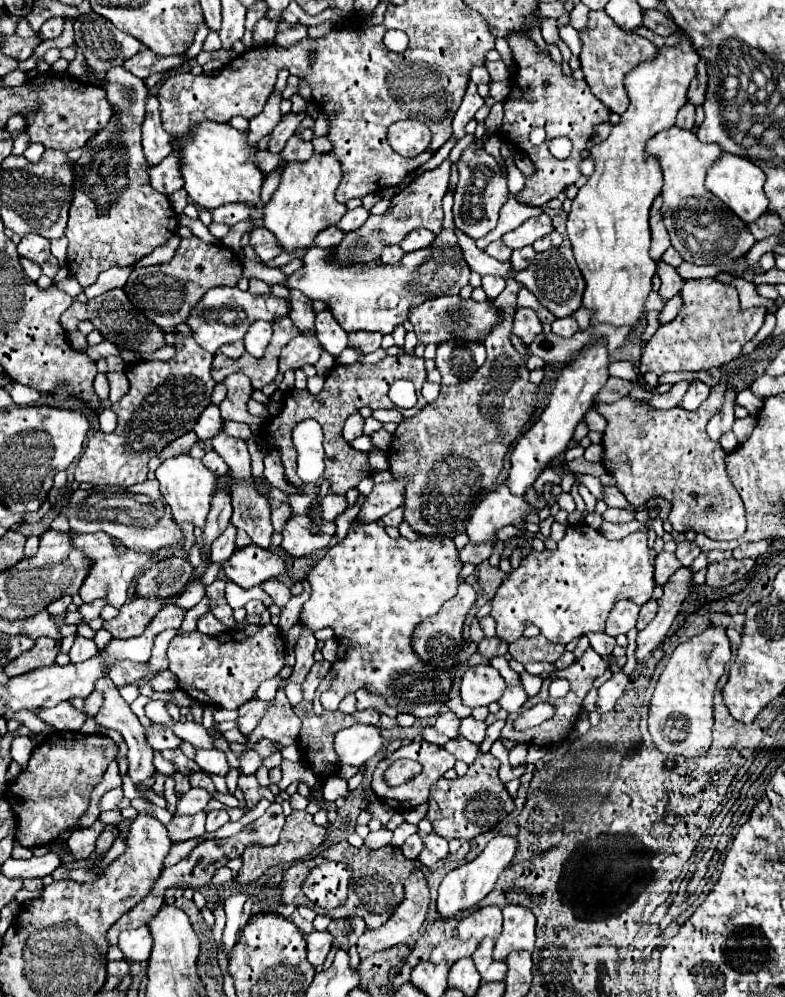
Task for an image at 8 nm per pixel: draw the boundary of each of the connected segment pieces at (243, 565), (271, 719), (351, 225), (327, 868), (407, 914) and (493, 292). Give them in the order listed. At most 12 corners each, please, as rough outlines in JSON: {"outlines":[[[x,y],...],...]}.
{"outlines":[[[258,545],[236,549],[224,573],[242,589],[280,577],[286,563]],[[284,689],[271,701],[266,717],[248,735],[296,745],[300,719]],[[356,207],[344,215],[338,227],[356,231],[368,217],[366,207]],[[326,861],[308,873],[302,891],[314,905],[346,901],[352,869]],[[416,869],[406,897],[378,929],[366,929],[358,955],[366,959],[414,935],[426,917],[430,891]],[[500,275],[482,277],[482,289],[488,299],[502,293],[504,279]]]}

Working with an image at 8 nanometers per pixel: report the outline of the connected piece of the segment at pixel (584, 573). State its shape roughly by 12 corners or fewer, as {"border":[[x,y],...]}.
{"border":[[566,527],[492,599],[508,643],[604,631],[616,599],[654,591],[646,533]]}

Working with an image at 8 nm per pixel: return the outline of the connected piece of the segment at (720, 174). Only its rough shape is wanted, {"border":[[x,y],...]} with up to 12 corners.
{"border":[[722,155],[706,189],[744,223],[766,209],[766,175],[748,159]]}

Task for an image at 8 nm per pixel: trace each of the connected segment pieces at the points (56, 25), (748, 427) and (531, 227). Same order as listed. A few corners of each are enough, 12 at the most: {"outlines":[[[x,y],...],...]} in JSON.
{"outlines":[[[52,17],[40,27],[42,39],[54,39],[64,29],[64,19]],[[756,417],[736,419],[734,435],[742,445],[756,425]],[[546,213],[508,231],[502,241],[510,249],[532,245],[552,231]]]}

